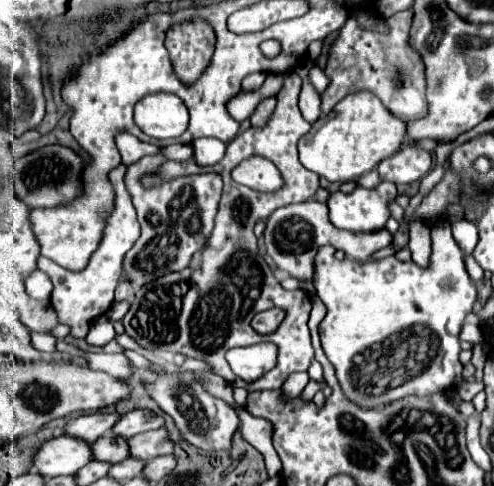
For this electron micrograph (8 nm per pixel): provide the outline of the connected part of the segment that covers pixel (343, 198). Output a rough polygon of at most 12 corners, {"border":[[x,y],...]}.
{"border":[[391,182],[327,200],[335,228],[373,232],[389,220]]}

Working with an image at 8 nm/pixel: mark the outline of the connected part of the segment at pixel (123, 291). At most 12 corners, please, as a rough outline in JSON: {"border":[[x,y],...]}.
{"border":[[121,280],[115,292],[115,302],[131,300],[133,286]]}

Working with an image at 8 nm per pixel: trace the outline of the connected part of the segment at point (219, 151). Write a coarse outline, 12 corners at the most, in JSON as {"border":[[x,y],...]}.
{"border":[[217,138],[193,142],[195,162],[211,166],[225,156],[227,144]]}

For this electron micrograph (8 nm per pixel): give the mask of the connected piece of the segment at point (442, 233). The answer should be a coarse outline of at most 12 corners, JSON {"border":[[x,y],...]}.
{"border":[[315,258],[321,346],[361,408],[461,382],[477,288],[429,268]]}

